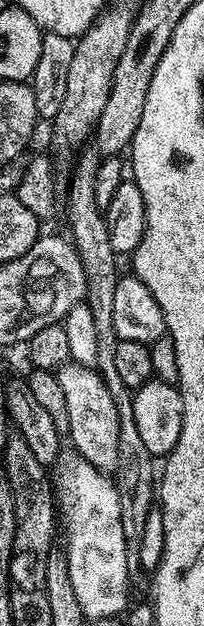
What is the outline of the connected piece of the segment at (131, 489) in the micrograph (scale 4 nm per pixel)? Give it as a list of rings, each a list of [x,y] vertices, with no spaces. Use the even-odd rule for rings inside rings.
[[[88,146],[76,160],[72,168],[72,181],[68,184],[68,224],[72,227],[70,239],[76,248],[78,259],[82,262],[88,295],[86,304],[93,312],[94,325],[97,331],[97,360],[95,367],[99,376],[106,382],[110,390],[110,398],[114,398],[114,406],[118,406],[120,434],[118,436],[118,466],[114,473],[114,483],[118,490],[118,506],[122,506],[122,526],[125,530],[140,530],[146,523],[147,514],[154,508],[154,497],[158,492],[158,468],[154,458],[146,450],[142,438],[138,434],[138,426],[134,426],[134,406],[132,405],[133,389],[122,382],[118,369],[114,367],[114,346],[116,331],[114,330],[114,286],[118,279],[116,260],[118,254],[110,246],[110,234],[106,230],[106,222],[98,202],[94,202],[94,178],[98,174],[98,166],[102,159],[95,147]]]

